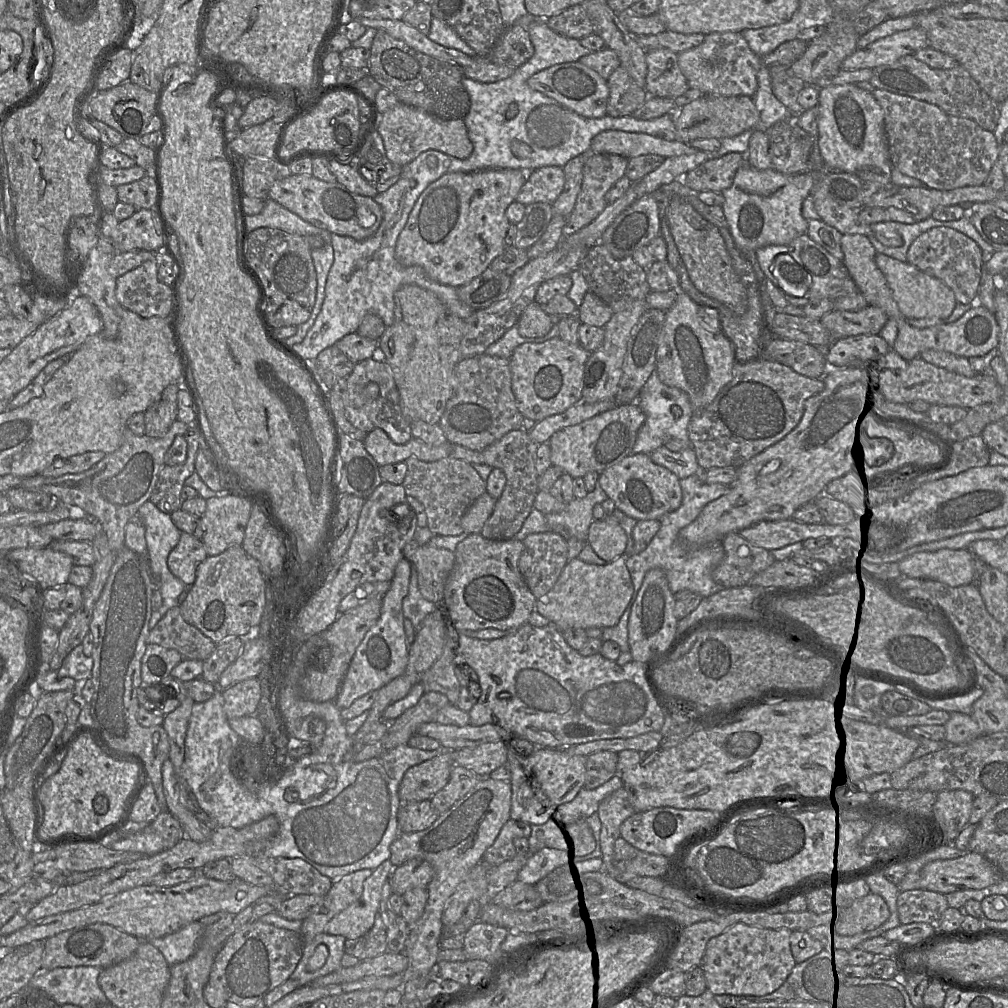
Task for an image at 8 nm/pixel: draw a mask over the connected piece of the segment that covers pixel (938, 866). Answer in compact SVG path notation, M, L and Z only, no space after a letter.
M965 852L955 859L929 862L919 873L921 889L943 895L967 889L980 890L1002 880L996 867L975 852Z

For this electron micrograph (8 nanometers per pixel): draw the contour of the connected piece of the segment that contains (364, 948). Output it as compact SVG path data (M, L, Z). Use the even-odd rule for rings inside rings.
M380 912L376 914L374 925L365 935L346 939L345 953L359 960L374 958L387 951L387 928Z

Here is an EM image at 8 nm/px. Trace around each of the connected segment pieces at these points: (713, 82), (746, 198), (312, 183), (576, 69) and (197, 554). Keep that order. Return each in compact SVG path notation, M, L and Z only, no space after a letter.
M724 32L705 35L699 46L679 53L678 65L689 87L699 89L703 95L753 97L758 88L757 75L763 62L742 34Z
M744 159L743 164L736 172L731 187L721 192L725 198L722 208L738 249L745 254L769 245L787 245L797 237L806 234L808 220L802 215L802 205L814 184L815 178L811 172L786 175L772 169L759 170Z
M291 174L276 181L269 190L268 198L318 228L359 241L372 236L383 219L381 206L371 197L353 193L338 181L325 182L313 175Z
M580 61L553 65L531 76L527 83L532 89L553 98L580 116L601 118L607 115L607 103L610 94L608 81Z
M182 532L176 547L168 556L168 566L171 572L187 586L192 586L197 577L197 568L208 554L204 543L195 536Z

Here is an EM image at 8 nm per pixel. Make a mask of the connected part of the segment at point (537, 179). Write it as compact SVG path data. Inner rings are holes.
M544 166L527 174L527 181L516 196L516 201L525 206L544 202L553 204L565 186L563 167Z

